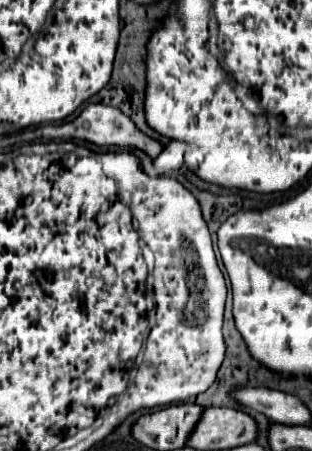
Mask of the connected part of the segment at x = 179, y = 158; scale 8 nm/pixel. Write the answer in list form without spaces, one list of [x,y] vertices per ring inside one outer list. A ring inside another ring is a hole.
[[[171,142],[163,148],[163,152],[153,160],[153,176],[163,176],[171,174],[181,168],[183,164],[183,154],[185,154],[185,144],[183,142]]]

